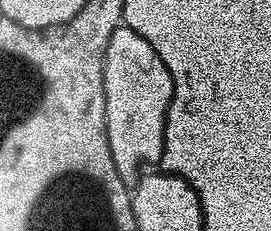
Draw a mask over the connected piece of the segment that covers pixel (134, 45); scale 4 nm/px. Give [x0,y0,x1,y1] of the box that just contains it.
[103,24,173,188]

